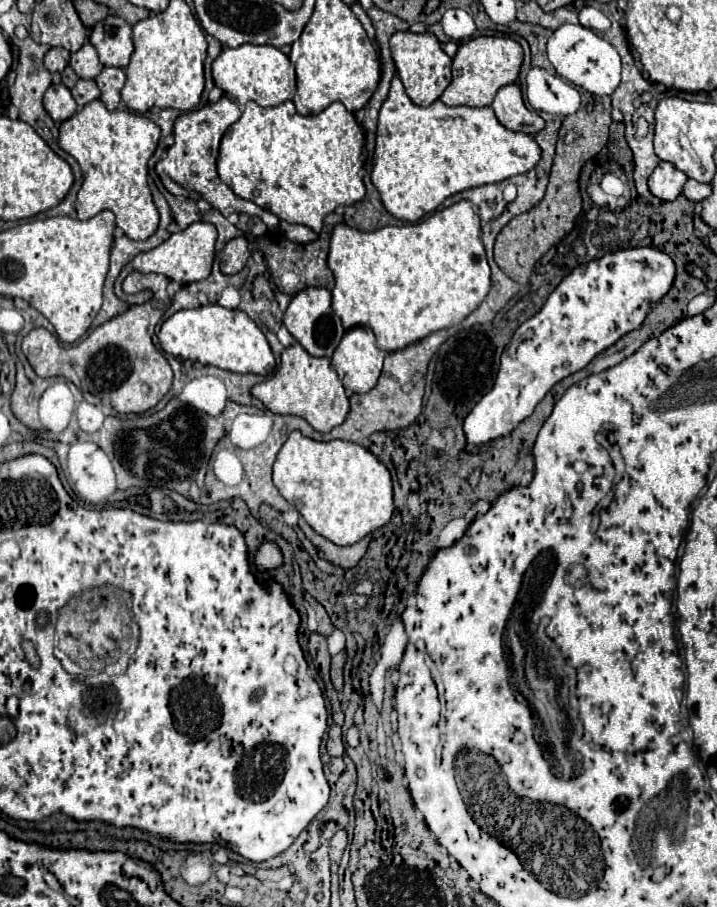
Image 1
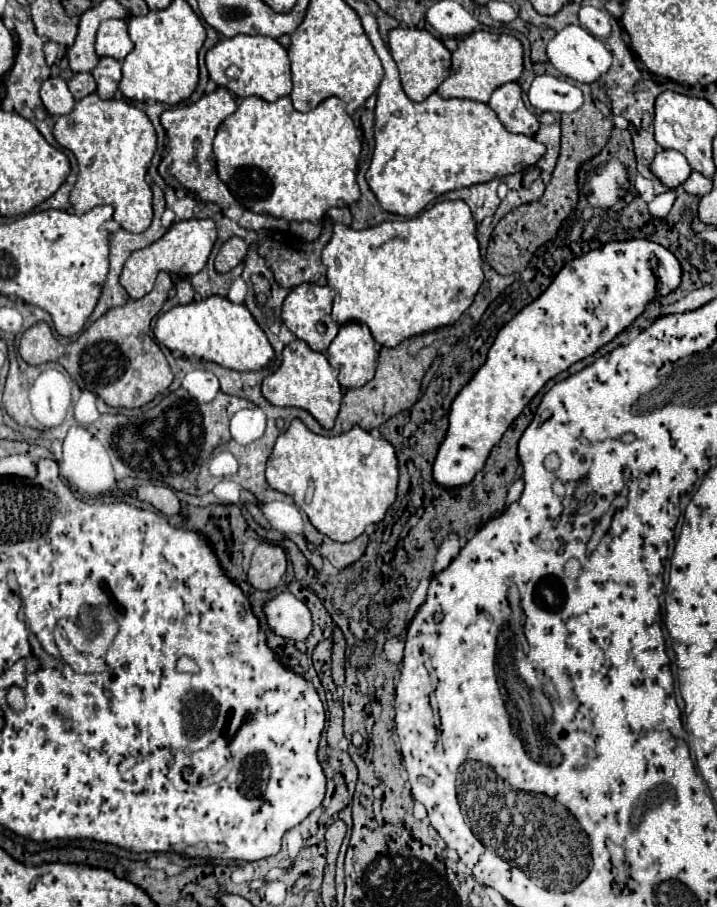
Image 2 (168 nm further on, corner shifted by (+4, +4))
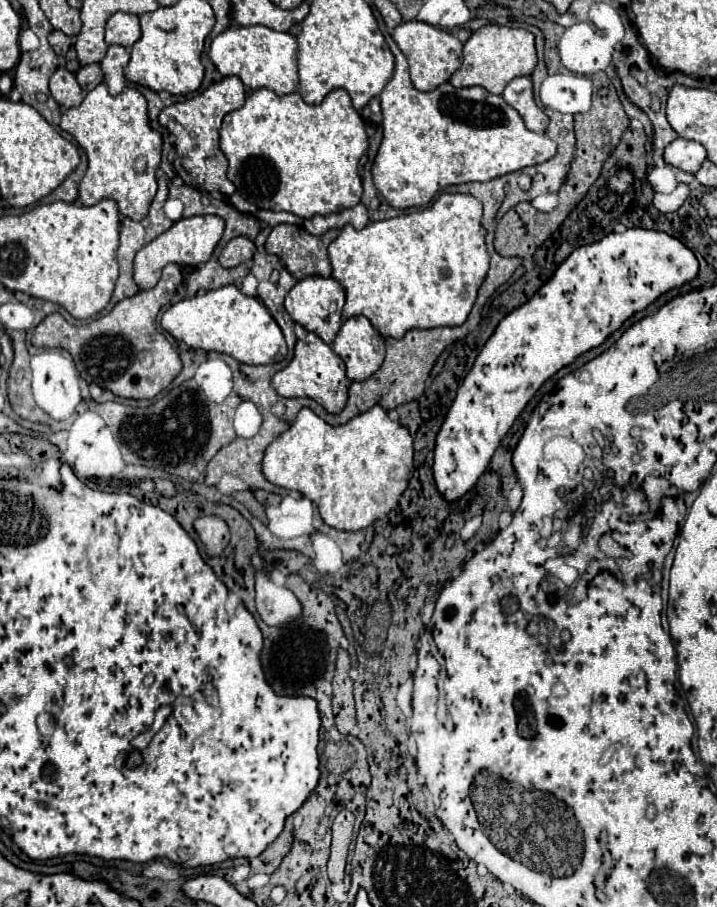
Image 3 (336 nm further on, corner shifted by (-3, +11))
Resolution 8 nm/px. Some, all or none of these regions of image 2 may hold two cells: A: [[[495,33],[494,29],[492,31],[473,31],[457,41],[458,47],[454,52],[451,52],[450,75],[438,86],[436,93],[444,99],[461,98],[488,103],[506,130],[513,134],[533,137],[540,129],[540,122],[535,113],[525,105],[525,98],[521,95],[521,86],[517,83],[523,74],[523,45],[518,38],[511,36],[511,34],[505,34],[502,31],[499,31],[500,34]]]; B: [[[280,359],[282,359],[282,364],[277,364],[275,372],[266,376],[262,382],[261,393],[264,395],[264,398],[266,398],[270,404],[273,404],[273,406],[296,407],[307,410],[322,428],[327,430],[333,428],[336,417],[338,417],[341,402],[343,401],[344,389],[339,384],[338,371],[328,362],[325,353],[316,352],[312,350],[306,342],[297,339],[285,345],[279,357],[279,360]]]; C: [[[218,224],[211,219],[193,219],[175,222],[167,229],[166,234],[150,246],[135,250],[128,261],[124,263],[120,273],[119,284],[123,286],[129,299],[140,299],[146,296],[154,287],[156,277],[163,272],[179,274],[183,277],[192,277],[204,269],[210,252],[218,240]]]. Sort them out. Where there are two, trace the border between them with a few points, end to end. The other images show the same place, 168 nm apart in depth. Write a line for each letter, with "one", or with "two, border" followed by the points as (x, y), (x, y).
A: two, border (516, 82), (507, 81), (500, 85), (491, 94), (488, 102)
B: one
C: one

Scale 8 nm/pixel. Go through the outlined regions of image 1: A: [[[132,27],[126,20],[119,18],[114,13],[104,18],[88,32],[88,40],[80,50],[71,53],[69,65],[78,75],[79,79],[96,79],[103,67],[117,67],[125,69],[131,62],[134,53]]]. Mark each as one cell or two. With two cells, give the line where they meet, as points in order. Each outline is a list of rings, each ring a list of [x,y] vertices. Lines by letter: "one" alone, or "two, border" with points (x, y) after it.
A: two, border (88, 39), (96, 51), (99, 64), (102, 67)

